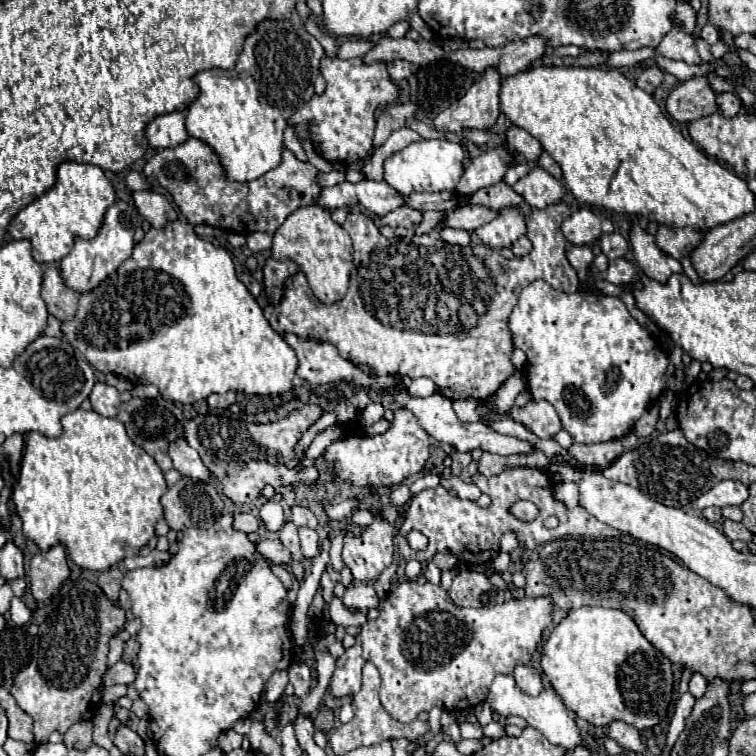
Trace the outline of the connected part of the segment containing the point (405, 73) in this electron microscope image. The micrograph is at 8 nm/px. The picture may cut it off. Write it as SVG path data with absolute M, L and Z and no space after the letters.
M389 61L387 71L393 81L401 81L411 75L411 63L409 61Z

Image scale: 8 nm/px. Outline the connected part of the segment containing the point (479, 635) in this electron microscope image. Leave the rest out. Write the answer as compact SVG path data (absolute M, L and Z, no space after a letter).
M403 581L389 591L381 603L379 617L361 627L359 639L363 643L363 657L381 673L381 703L385 711L401 723L411 723L421 711L429 711L431 707L455 711L483 703L495 675L511 673L517 665L529 665L543 637L543 629L551 625L551 611L551 597L511 599L503 605L481 609L457 607L449 601L449 593L441 585Z

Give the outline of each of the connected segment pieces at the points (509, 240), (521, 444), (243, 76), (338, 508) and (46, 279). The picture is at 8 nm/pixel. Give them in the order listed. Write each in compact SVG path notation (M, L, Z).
M501 209L497 219L475 229L475 235L493 249L511 247L521 235L525 235L525 219L519 209Z
M399 387L399 389L395 389L393 399L397 401L399 407L409 409L417 417L419 425L431 437L435 437L441 443L447 443L447 445L455 447L457 451L483 449L483 451L491 451L491 453L499 453L499 455L511 455L511 453L529 453L533 449L527 441L521 441L521 439L515 439L515 437L509 437L509 435L501 435L501 433L493 431L491 427L487 427L483 423L463 423L463 421L459 421L453 407L451 407L451 401L443 395L439 395L439 393L433 393L431 397L413 397L413 395L407 393L405 387Z
M263 21L255 33L251 33L243 45L243 53L235 69L209 69L195 75L195 83L201 89L201 95L189 105L187 109L187 133L203 143L207 143L219 157L225 179L227 181L253 181L263 173L275 169L281 163L283 145L283 131L287 129L289 115L301 107L305 101L311 99L313 89L311 81L313 75L319 73L319 59L323 49L319 41L309 35L301 23L291 21Z
M348 499L340 503L330 503L328 501L324 502L324 510L328 517L332 520L344 520L349 517L353 510L358 507L358 501L353 499Z
M51 263L43 275L43 301L47 303L49 313L59 321L71 321L77 313L77 295L65 287L65 281L59 275L59 265Z

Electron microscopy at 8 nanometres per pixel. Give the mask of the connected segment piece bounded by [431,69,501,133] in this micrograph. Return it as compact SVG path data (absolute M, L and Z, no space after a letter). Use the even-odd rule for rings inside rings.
M487 69L481 81L473 83L465 97L455 101L431 121L431 127L443 133L461 133L463 129L489 129L495 125L499 115L499 85L499 73L495 69Z

